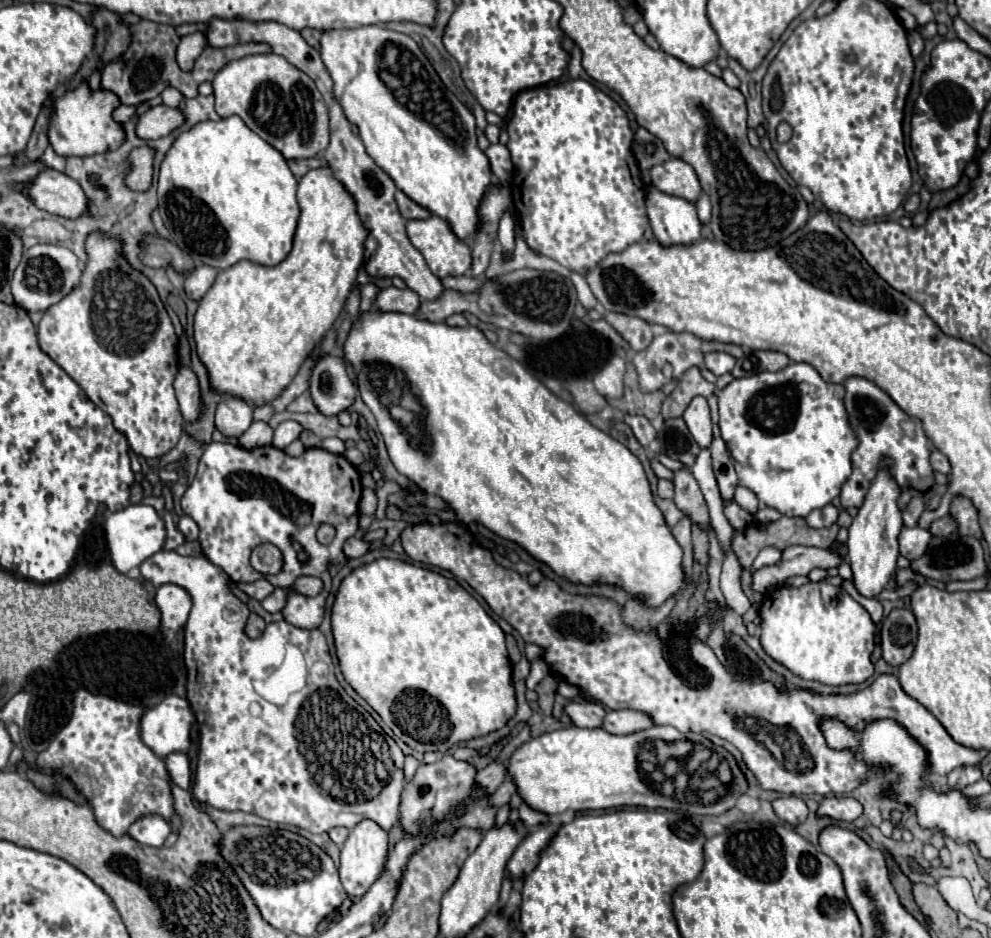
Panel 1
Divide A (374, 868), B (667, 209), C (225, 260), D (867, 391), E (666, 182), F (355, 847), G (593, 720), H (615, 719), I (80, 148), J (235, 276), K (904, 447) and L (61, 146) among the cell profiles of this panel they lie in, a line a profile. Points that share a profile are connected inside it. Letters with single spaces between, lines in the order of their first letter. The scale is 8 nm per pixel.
A F
B
C
D K
E
G
H
I L
J

